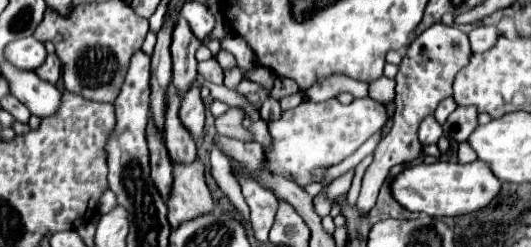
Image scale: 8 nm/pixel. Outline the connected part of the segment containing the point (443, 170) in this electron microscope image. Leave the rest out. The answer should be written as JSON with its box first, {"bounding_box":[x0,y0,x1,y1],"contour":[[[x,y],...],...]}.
{"bounding_box":[392,161,502,217],"contour":[[[438,161],[432,165],[414,165],[404,169],[392,185],[394,199],[400,205],[408,207],[410,211],[426,213],[430,217],[454,217],[454,215],[468,215],[488,207],[494,197],[500,193],[502,183],[494,177],[494,171],[486,161],[474,161],[468,165]]]}

